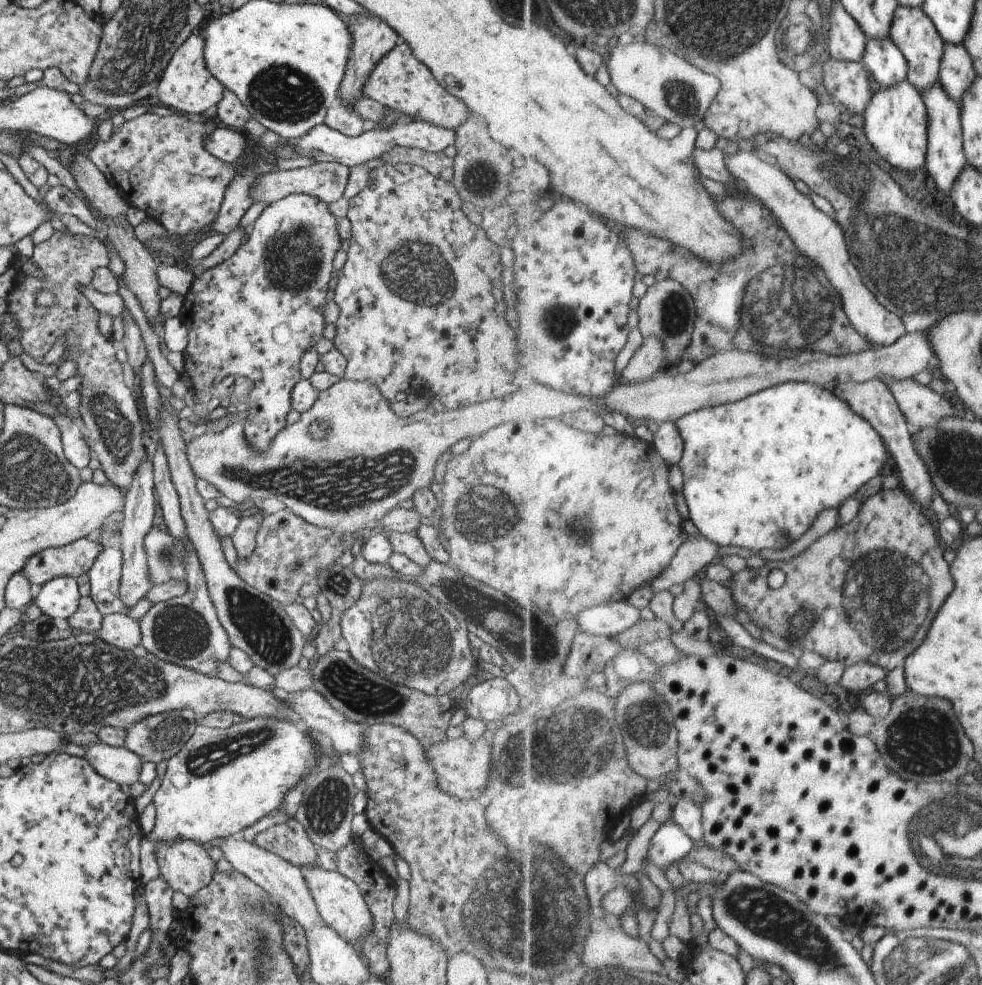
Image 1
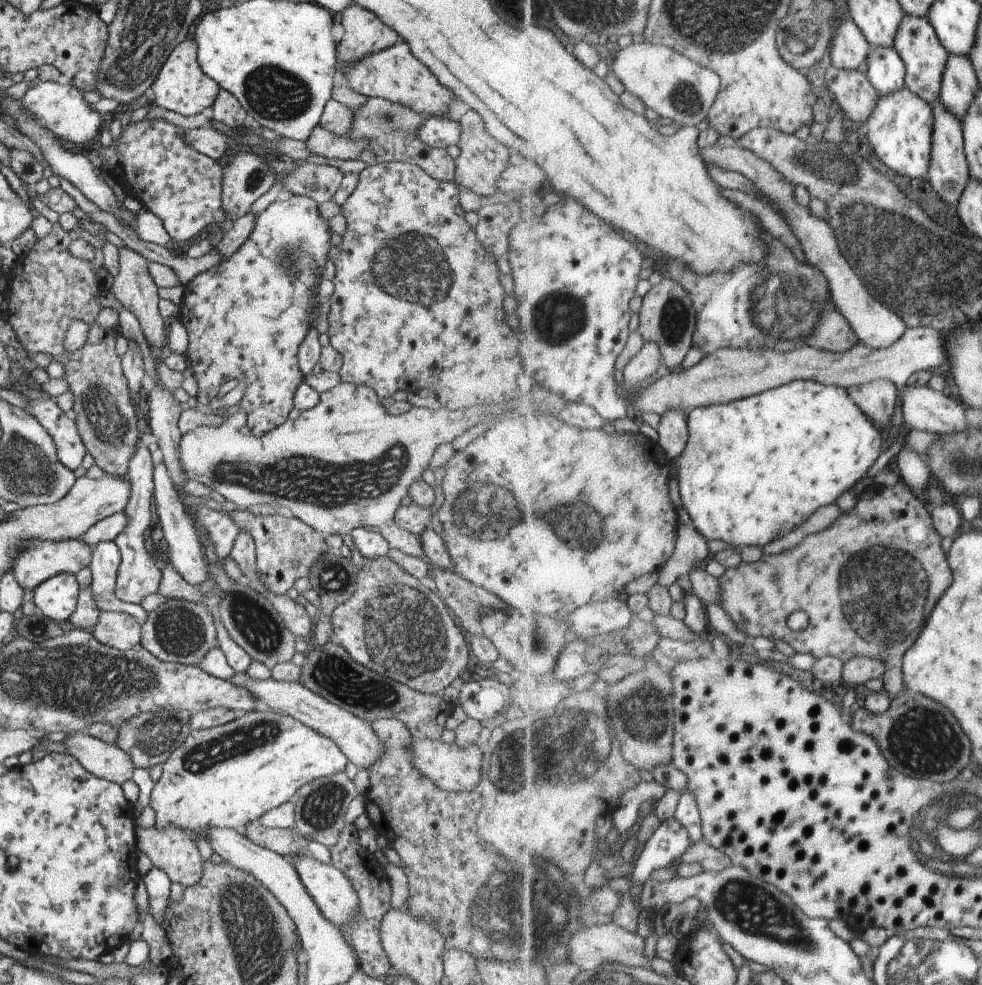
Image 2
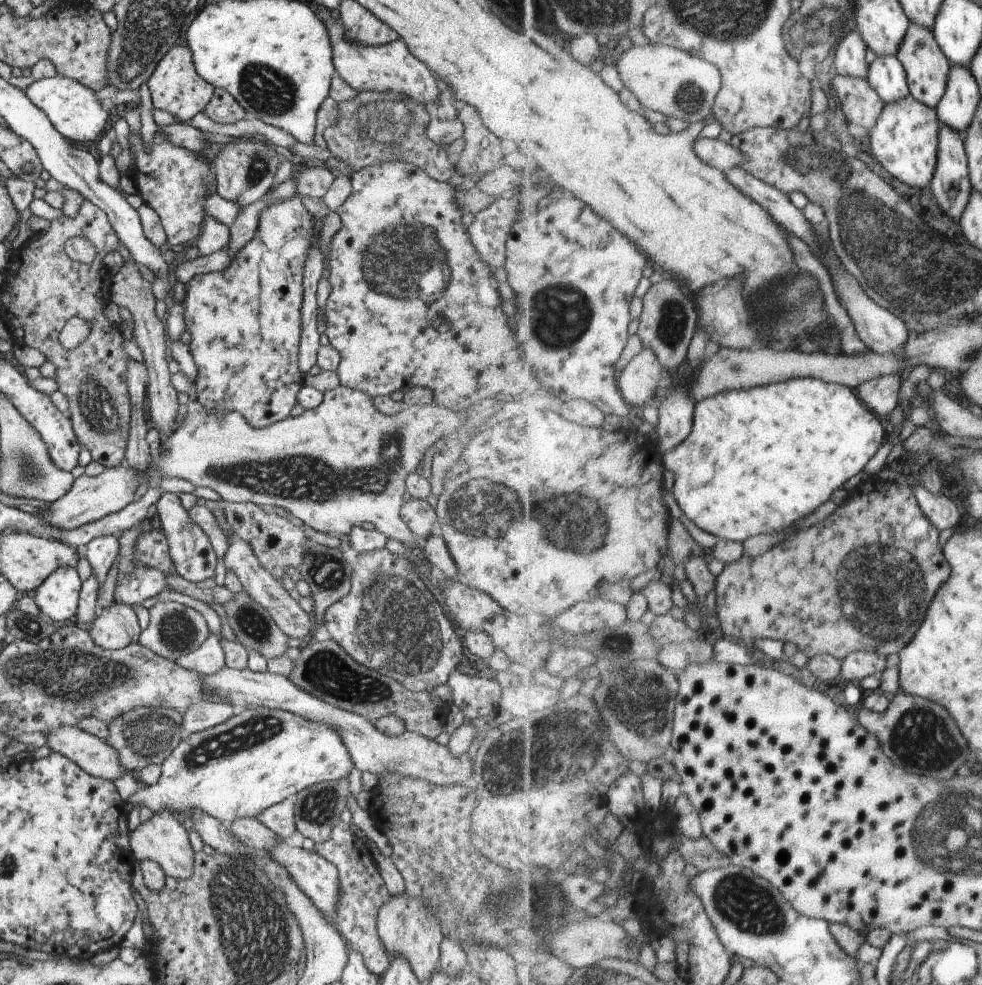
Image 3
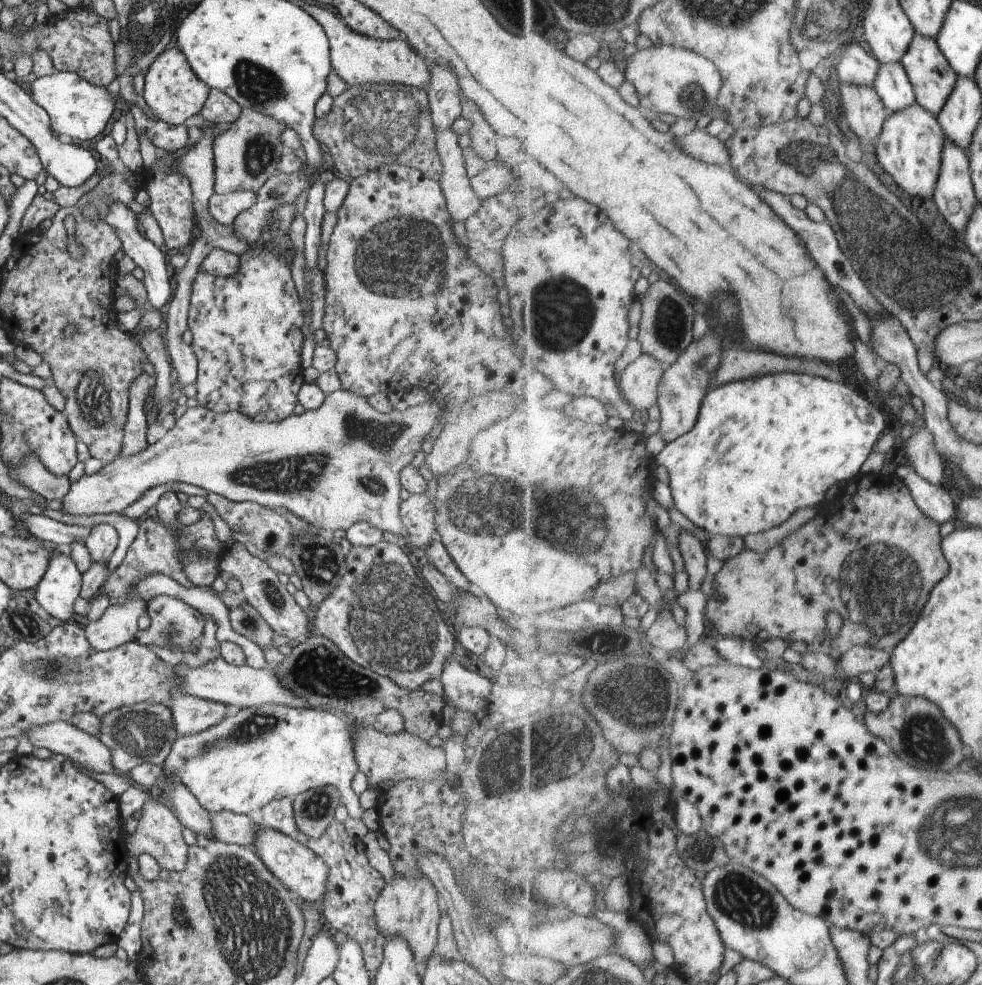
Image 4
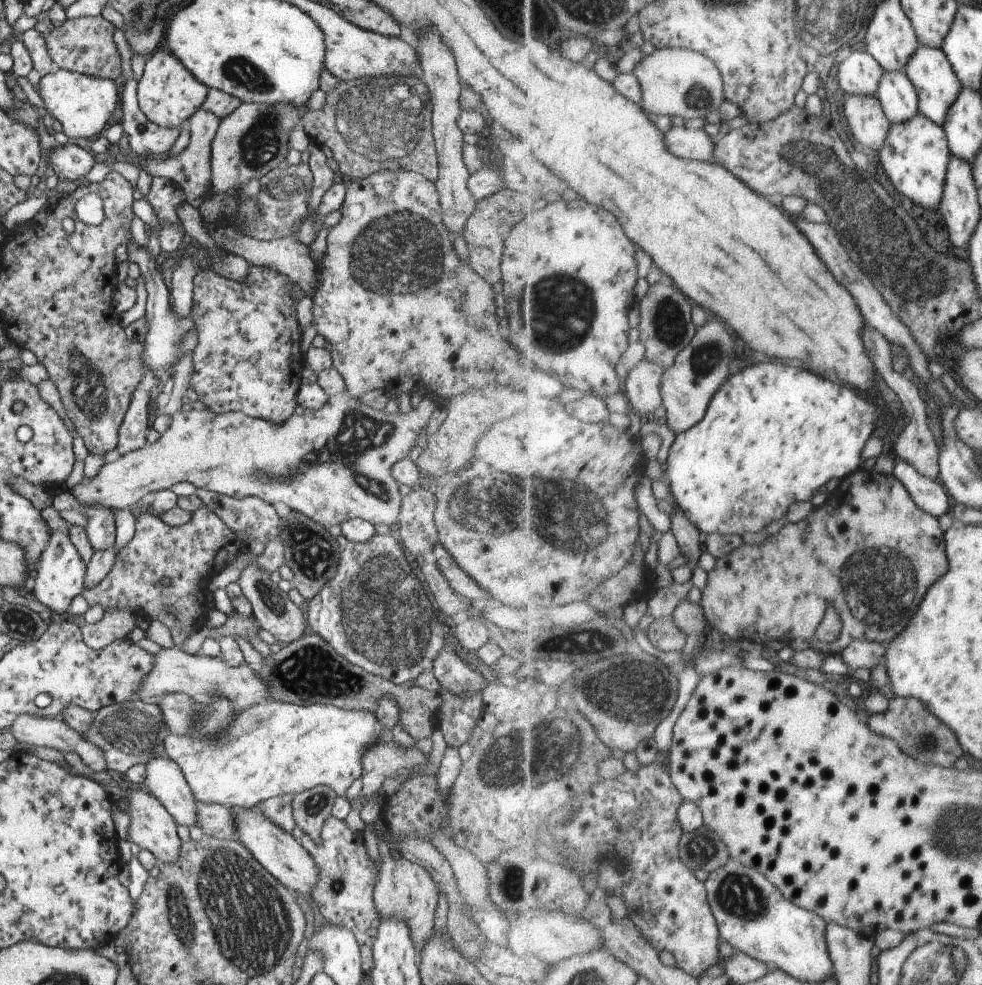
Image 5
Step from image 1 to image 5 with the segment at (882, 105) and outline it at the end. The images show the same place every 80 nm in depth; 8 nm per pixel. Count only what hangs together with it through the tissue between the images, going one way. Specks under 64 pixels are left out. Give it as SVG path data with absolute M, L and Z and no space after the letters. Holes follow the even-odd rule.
M919 112L909 121L890 126L885 146L879 150L882 166L899 192L915 200L919 206L939 209L946 186L952 155L946 130L927 115Z

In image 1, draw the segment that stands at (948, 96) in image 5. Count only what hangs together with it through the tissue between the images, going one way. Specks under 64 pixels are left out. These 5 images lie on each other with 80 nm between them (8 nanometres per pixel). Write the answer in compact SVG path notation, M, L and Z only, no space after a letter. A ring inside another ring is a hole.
M899 5L897 18L891 25L890 36L908 60L908 79L918 88L921 94L930 89L930 86L939 84L946 42L926 11L921 7L913 8Z

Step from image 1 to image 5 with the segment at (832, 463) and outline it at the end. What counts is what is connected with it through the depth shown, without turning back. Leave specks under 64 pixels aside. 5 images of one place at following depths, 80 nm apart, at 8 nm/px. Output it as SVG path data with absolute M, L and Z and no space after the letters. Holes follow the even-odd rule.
M753 362L751 366L735 371L721 390L714 394L710 408L699 424L675 436L668 451L666 463L666 474L670 480L670 494L677 506L701 532L741 536L747 533L761 533L771 522L781 520L789 512L793 502L820 502L822 498L815 493L819 488L823 488L833 478L843 480L858 471L863 462L863 448L865 448L867 440L879 428L882 418L883 412L873 402L859 396L859 391L849 385L829 382L827 378L815 376L815 374L795 368L795 366L785 366L781 362L759 362L759 364Z

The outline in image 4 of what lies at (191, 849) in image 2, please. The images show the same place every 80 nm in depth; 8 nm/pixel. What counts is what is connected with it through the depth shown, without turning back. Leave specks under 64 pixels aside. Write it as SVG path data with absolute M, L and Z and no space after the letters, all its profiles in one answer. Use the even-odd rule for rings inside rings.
M160 799L146 802L140 809L141 818L136 820L136 825L128 830L124 838L127 855L135 860L140 854L147 853L157 861L160 868L164 868L167 872L182 871L186 865L188 846L181 837L183 826L178 818Z

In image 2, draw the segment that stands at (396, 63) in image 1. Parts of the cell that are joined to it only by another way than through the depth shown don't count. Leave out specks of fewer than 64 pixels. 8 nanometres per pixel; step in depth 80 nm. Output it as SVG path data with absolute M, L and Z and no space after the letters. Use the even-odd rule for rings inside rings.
M403 40L393 46L371 53L356 63L338 64L338 72L343 74L348 87L366 97L379 97L393 104L411 109L416 113L430 114L440 119L447 118L453 93L441 86L437 79L412 54Z

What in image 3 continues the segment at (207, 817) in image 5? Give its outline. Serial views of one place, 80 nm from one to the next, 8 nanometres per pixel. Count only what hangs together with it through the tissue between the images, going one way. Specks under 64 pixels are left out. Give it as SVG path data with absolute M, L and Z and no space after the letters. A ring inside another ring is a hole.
M256 817L236 818L228 826L236 841L255 850L267 850L281 840L272 830L263 826Z

